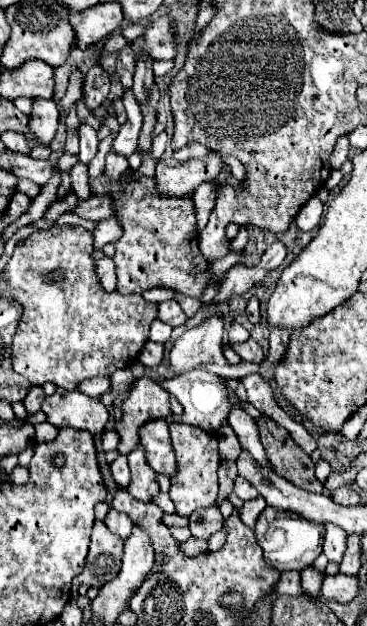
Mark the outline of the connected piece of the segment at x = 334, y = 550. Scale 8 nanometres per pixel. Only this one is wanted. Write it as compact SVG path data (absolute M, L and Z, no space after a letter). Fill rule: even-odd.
M326 523L324 527L326 527L326 531L324 531L324 555L330 561L340 563L340 559L344 555L344 549L346 549L346 531L342 531L334 523L332 525Z

